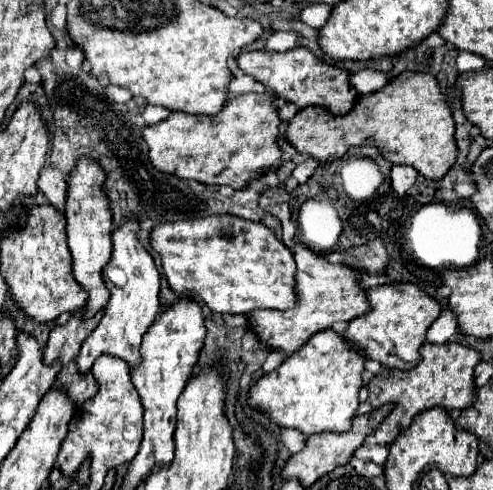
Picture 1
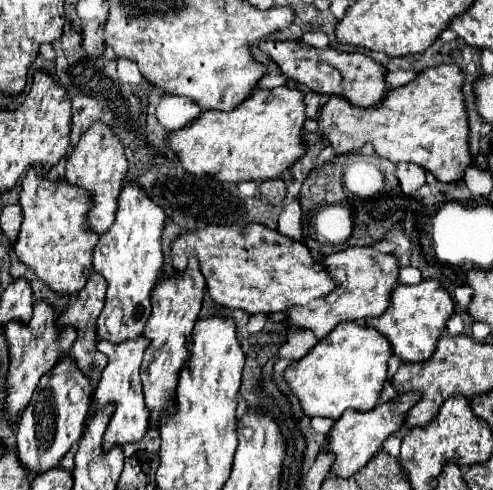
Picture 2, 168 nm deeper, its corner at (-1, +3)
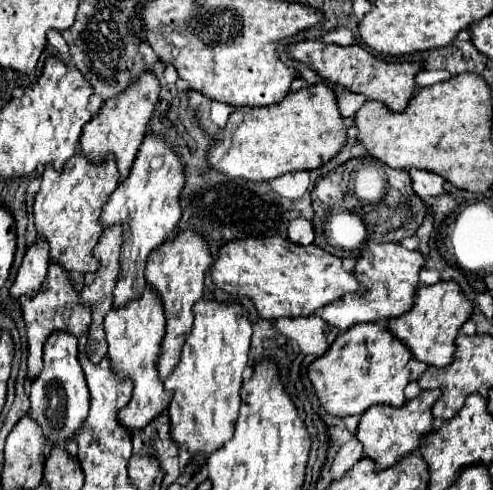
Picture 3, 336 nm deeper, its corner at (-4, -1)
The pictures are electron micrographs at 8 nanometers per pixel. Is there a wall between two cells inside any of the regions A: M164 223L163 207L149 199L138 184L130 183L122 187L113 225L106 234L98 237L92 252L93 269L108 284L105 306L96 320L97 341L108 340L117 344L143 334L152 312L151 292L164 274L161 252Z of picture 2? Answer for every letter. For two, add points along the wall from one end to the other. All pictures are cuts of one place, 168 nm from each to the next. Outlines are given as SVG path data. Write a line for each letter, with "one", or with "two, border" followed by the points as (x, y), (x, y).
A: one

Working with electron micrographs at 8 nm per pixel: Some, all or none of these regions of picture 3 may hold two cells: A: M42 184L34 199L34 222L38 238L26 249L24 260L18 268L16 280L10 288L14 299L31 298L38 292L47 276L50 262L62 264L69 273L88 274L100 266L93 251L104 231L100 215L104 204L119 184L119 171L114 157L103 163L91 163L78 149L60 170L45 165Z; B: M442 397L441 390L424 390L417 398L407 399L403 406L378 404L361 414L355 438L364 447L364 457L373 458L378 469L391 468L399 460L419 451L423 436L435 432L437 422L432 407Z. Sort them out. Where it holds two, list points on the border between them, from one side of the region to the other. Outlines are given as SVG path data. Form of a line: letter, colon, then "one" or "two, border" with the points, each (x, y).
A: two, border (38, 238), (40, 237), (46, 243), (48, 259), (50, 261)
B: one

